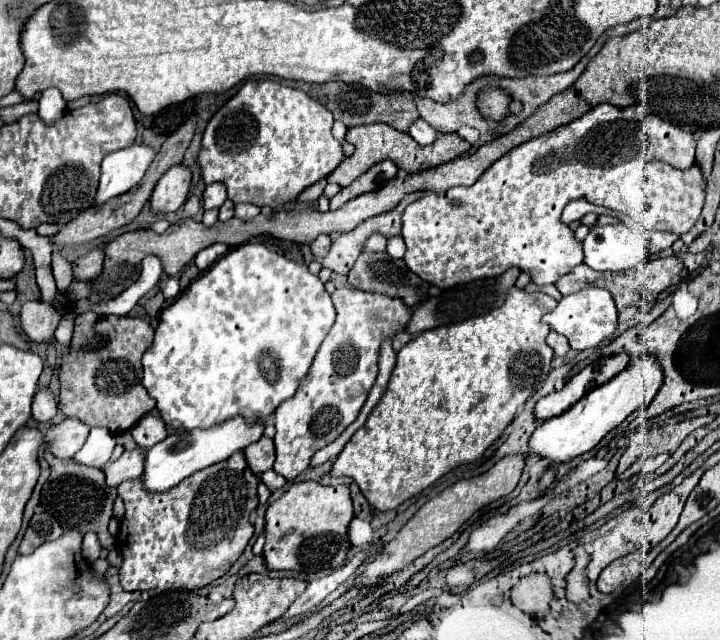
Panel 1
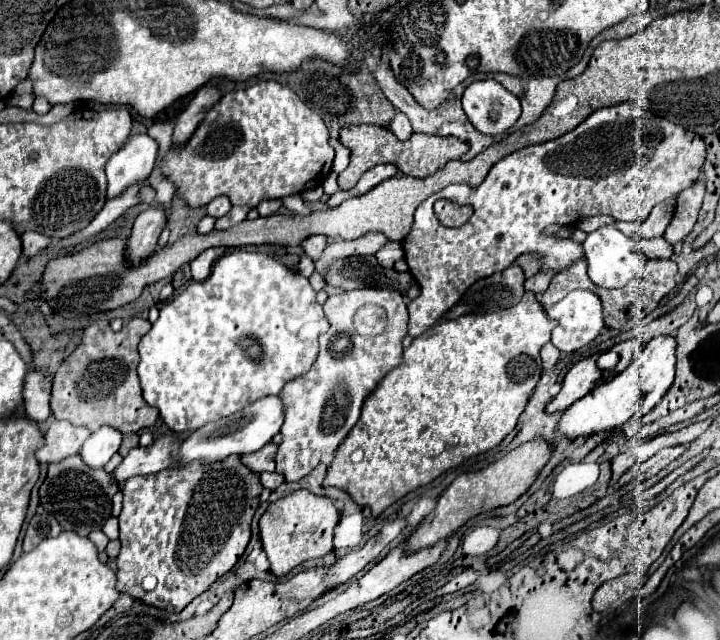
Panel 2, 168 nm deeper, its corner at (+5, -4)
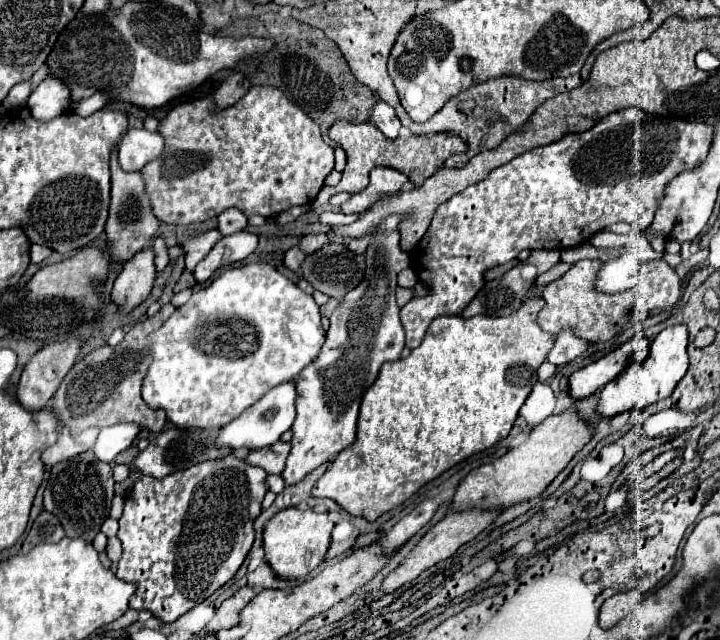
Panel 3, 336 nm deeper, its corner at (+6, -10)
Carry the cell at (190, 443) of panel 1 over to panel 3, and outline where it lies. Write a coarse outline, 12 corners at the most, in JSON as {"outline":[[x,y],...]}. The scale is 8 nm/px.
{"outline":[[294,383],[274,387],[222,427],[214,445],[258,451],[296,417]]}

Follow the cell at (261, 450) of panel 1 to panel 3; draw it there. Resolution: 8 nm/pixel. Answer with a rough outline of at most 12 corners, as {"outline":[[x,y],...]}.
{"outline":[[274,443],[250,451],[246,463],[280,475],[290,443]]}

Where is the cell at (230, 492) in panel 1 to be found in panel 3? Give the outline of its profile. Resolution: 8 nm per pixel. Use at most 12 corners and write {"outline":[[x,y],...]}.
{"outline":[[234,455],[140,477],[130,607],[172,623],[254,543],[266,473]]}

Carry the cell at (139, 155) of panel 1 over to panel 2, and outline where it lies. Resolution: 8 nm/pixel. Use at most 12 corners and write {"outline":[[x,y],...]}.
{"outline":[[137,133],[109,159],[107,197],[147,179],[157,141]]}

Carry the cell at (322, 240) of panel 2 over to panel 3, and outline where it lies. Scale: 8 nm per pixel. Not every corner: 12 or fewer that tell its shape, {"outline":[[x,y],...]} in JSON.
{"outline":[[326,233],[304,235],[298,247],[310,255],[328,243]]}

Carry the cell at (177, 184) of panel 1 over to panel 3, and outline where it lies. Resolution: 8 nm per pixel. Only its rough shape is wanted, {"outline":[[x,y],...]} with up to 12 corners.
{"outline":[[154,249],[138,251],[112,287],[122,311],[150,295],[156,277]]}

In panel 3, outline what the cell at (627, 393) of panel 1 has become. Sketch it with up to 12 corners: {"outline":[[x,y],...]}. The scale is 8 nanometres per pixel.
{"outline":[[686,325],[666,327],[650,355],[598,393],[612,419],[670,397],[688,369]]}

